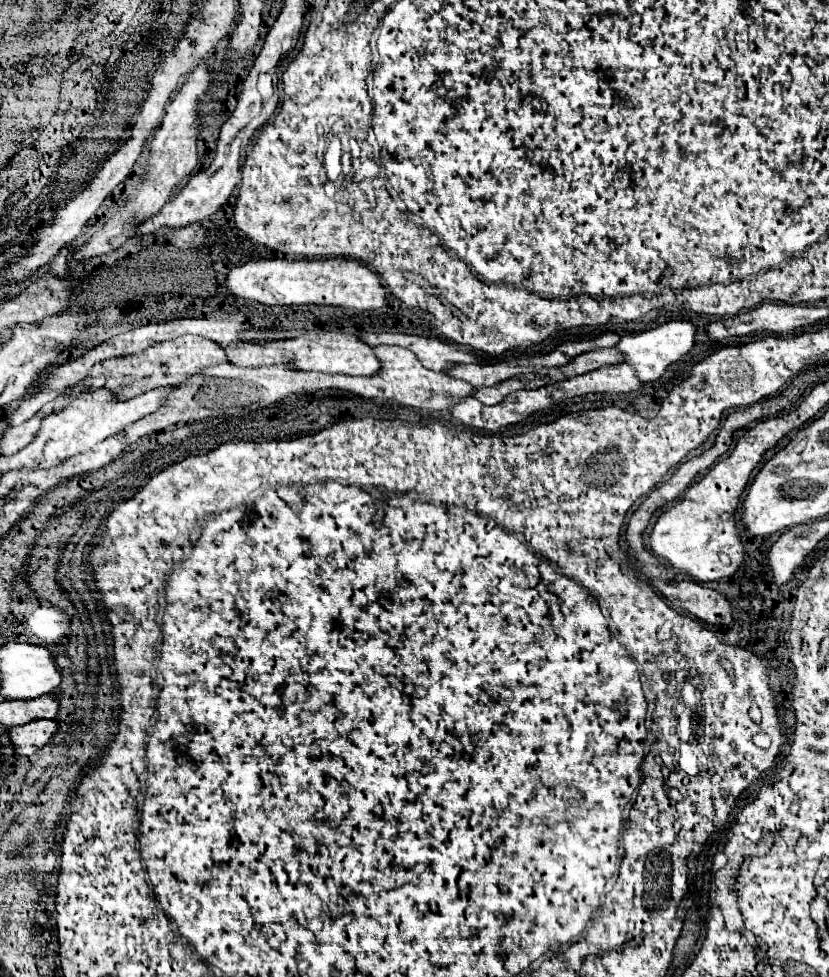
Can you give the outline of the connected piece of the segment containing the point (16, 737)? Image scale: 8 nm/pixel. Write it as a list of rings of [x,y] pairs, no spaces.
[[[32,720],[24,726],[14,726],[8,730],[14,744],[14,752],[20,756],[32,756],[40,750],[54,734],[58,724],[54,720]]]

